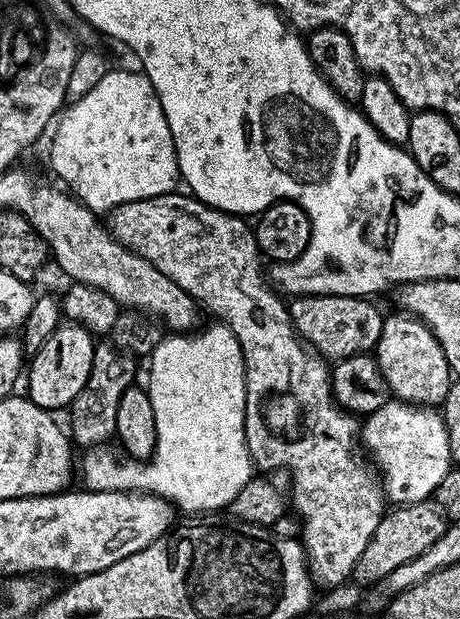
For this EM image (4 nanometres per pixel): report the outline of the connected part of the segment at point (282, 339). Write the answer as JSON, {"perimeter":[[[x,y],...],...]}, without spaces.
{"perimeter":[[[172,192],[155,196],[151,199],[139,199],[115,207],[107,218],[108,228],[118,242],[122,242],[131,252],[143,256],[143,260],[151,260],[151,264],[155,264],[155,268],[159,268],[159,272],[163,272],[163,276],[175,280],[175,284],[179,284],[179,288],[183,288],[183,292],[187,292],[197,301],[198,307],[205,309],[206,306],[206,308],[217,317],[214,319],[216,319],[218,323],[228,326],[229,331],[237,337],[241,355],[245,361],[245,443],[249,449],[249,457],[253,459],[254,467],[261,472],[269,472],[265,470],[277,470],[280,466],[286,466],[286,468],[289,469],[289,478],[293,481],[291,506],[292,509],[293,506],[297,509],[298,516],[302,518],[299,541],[301,545],[305,547],[312,577],[316,579],[320,585],[322,582],[322,587],[325,588],[346,583],[350,581],[353,566],[359,560],[359,556],[363,556],[363,548],[367,548],[371,536],[375,536],[375,528],[379,528],[381,519],[384,518],[387,513],[387,499],[385,497],[383,483],[380,477],[371,469],[371,466],[371,471],[369,471],[368,464],[361,459],[362,451],[359,449],[358,419],[350,414],[349,411],[340,409],[337,403],[333,401],[333,383],[331,381],[330,363],[322,358],[316,350],[306,346],[305,343],[302,342],[301,337],[297,334],[296,328],[293,327],[293,321],[289,315],[289,307],[286,299],[270,286],[267,277],[267,266],[263,261],[260,248],[257,247],[257,236],[254,227],[250,225],[250,223],[248,226],[243,219],[237,218],[241,216],[238,216],[236,213],[228,210],[217,210],[215,207],[208,206],[207,203],[199,201],[188,193],[179,193],[180,192]]]}

